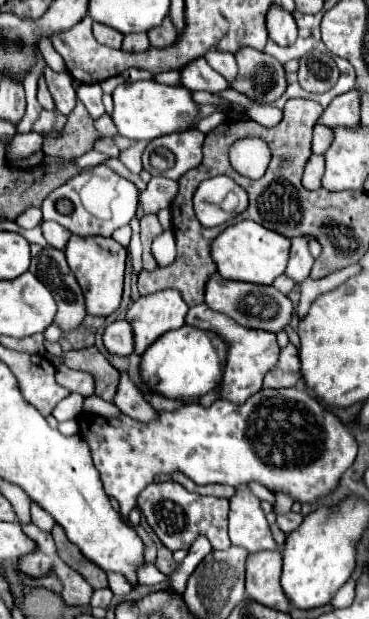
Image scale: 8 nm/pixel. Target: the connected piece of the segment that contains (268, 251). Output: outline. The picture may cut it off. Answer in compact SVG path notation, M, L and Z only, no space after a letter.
M242 220L220 232L212 240L210 248L212 248L210 252L212 260L216 262L218 274L222 278L238 282L254 282L254 284L272 284L276 276L284 274L290 252L290 240L260 224L254 224L252 220Z

